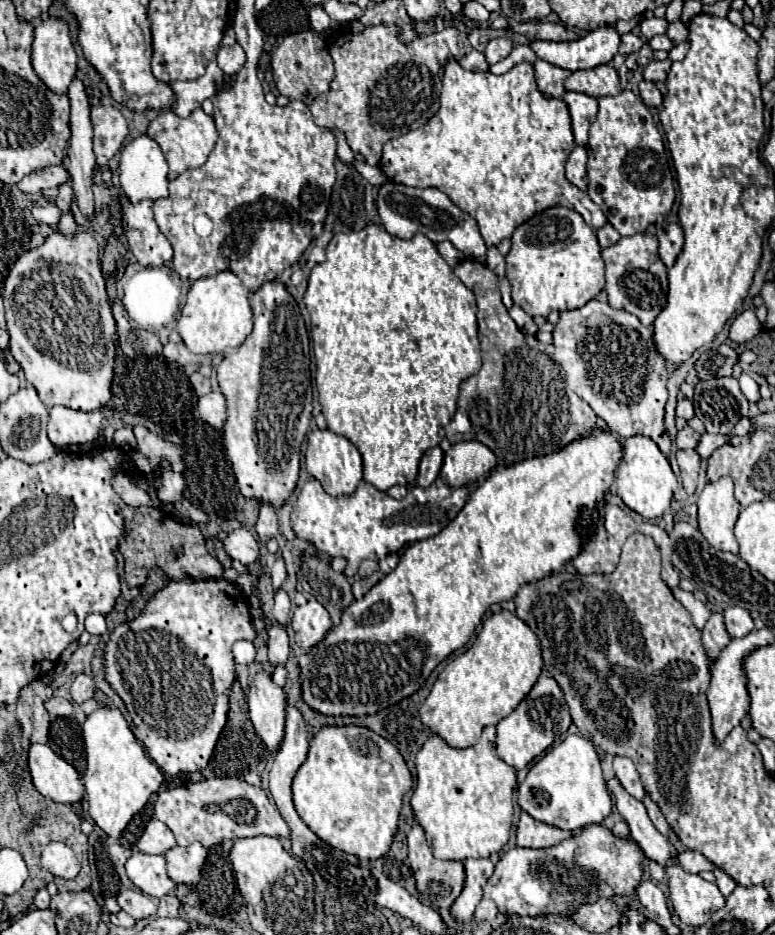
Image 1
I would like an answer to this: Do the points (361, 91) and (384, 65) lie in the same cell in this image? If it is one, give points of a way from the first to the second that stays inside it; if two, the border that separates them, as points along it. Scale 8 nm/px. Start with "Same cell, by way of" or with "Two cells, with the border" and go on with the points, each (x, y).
Same cell, by way of (361, 89)

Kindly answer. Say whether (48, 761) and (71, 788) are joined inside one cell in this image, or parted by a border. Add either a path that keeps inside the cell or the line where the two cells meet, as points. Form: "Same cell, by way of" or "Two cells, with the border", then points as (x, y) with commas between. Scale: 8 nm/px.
Same cell, by way of (58, 776)

